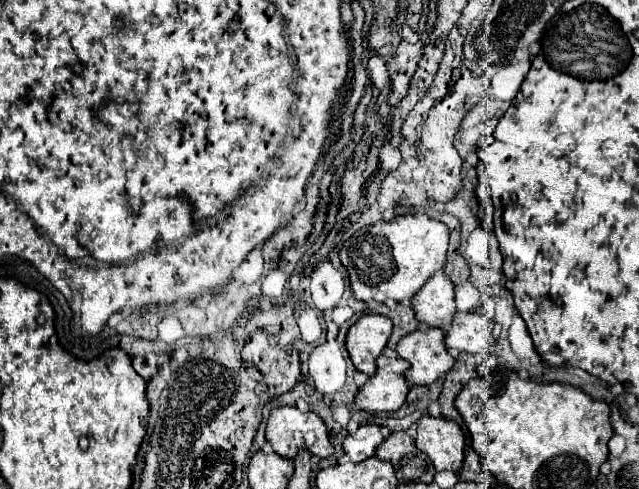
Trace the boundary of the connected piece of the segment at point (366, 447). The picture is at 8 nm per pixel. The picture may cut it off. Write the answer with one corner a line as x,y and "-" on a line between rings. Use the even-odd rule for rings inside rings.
366,424
366,426
360,426
354,434
348,434
344,438
344,450
348,454
348,458
358,464
370,456
374,456
376,448
382,444
384,436
380,432
380,428
376,424

